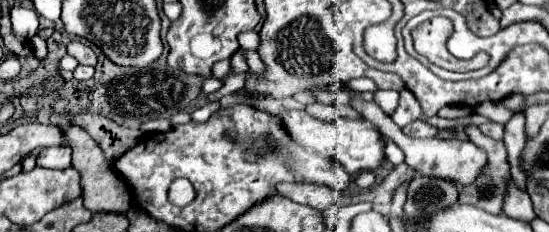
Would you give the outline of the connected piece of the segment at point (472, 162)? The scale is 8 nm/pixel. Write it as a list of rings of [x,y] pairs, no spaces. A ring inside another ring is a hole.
[[[354,97],[351,105],[364,118],[370,120],[387,138],[390,138],[395,144],[406,154],[406,164],[424,174],[424,176],[436,176],[436,178],[444,178],[444,180],[454,180],[456,186],[468,186],[472,184],[472,180],[476,180],[476,176],[480,176],[480,172],[484,170],[486,164],[486,152],[480,150],[478,146],[474,146],[472,142],[462,142],[462,140],[445,140],[439,138],[412,138],[407,137],[401,128],[399,128],[393,120],[385,115],[382,109],[375,102],[365,102]]]

